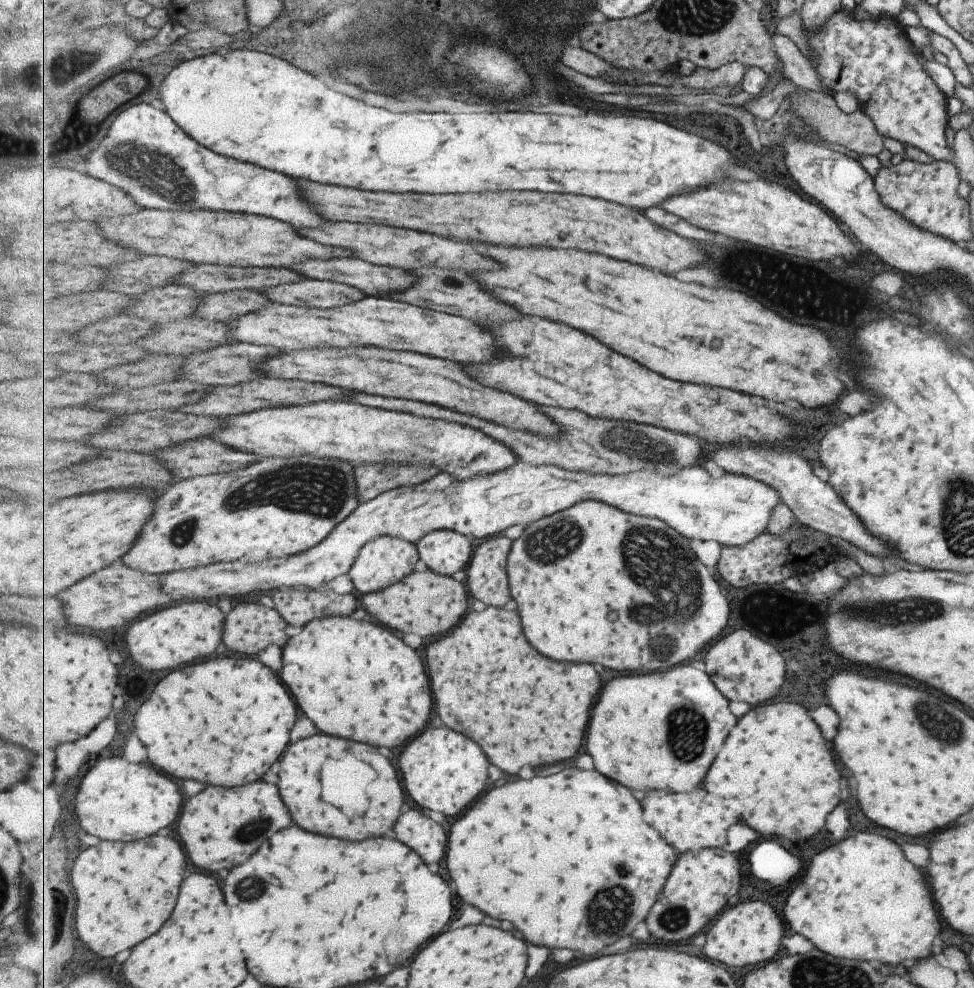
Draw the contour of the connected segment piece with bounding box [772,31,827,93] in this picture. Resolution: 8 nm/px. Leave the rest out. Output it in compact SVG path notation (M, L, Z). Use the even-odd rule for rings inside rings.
M773 32L772 41L780 59L783 61L783 72L789 81L806 90L827 93L821 86L821 78L813 70L813 66L803 58L799 46L791 38Z

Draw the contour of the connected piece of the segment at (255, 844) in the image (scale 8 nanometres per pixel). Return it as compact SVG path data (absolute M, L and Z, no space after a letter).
M267 782L245 784L245 788L207 788L207 792L187 800L182 810L179 820L181 840L191 860L209 872L231 870L247 862L275 832L293 822L279 786Z

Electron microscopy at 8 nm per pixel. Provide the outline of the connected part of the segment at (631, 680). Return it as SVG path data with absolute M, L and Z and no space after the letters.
M693 663L679 664L665 672L611 680L594 710L587 751L595 758L597 770L633 790L689 792L701 784L727 734L737 726L737 722L739 720L729 708L729 700L713 684L711 674L695 668Z

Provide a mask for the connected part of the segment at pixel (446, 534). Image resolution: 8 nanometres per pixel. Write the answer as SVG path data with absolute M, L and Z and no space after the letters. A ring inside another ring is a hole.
M451 530L434 531L416 546L420 549L422 567L451 576L465 568L474 555L473 547L464 533Z

